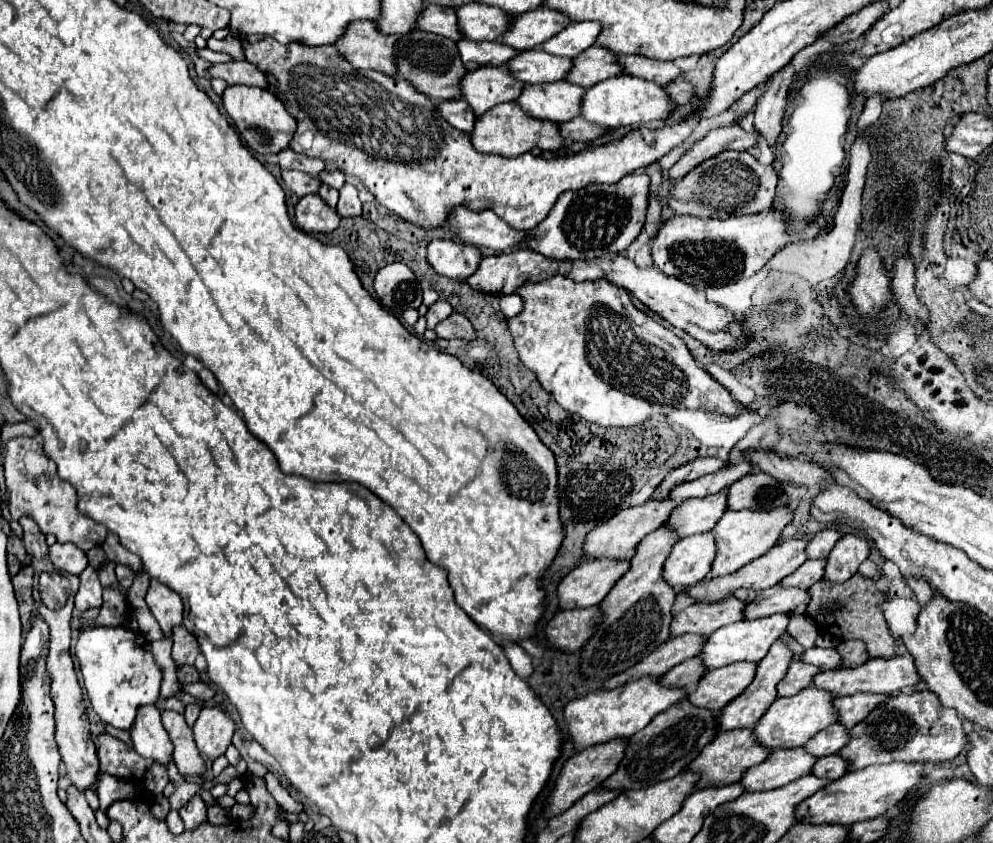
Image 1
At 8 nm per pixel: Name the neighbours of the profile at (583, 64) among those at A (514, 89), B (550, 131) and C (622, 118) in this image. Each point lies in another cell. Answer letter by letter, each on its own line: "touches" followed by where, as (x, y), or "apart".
A: apart
B: apart
C: touches (605, 80)

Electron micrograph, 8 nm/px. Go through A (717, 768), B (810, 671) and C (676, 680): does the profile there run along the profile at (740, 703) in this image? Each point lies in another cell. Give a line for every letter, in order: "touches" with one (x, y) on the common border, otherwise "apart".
A: touches (737, 728)
B: touches (783, 677)
C: apart

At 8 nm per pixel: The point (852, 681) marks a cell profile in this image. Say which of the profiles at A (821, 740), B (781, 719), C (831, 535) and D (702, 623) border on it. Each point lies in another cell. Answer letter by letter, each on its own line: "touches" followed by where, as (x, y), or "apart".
A: apart
B: touches (825, 689)
C: apart
D: apart

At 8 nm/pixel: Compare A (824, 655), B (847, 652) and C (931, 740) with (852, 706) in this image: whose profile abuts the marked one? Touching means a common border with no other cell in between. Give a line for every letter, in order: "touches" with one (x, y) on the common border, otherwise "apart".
A: apart
B: apart
C: touches (870, 713)

